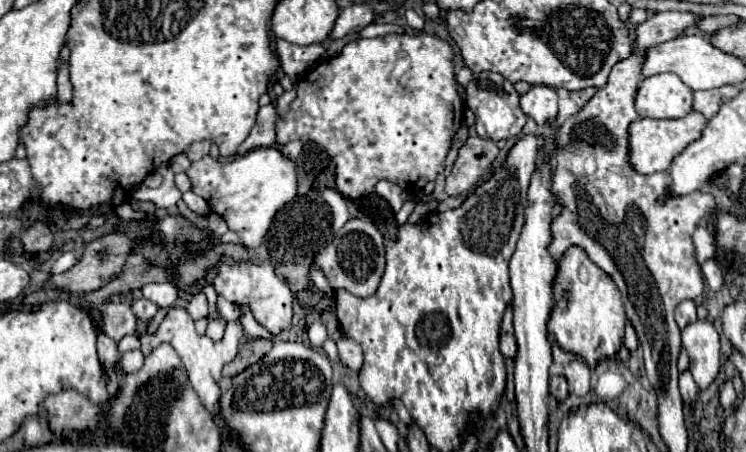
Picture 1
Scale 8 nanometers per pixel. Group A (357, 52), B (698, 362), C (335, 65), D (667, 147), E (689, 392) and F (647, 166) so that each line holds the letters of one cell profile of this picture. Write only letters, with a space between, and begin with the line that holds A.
A C
B
D F
E

